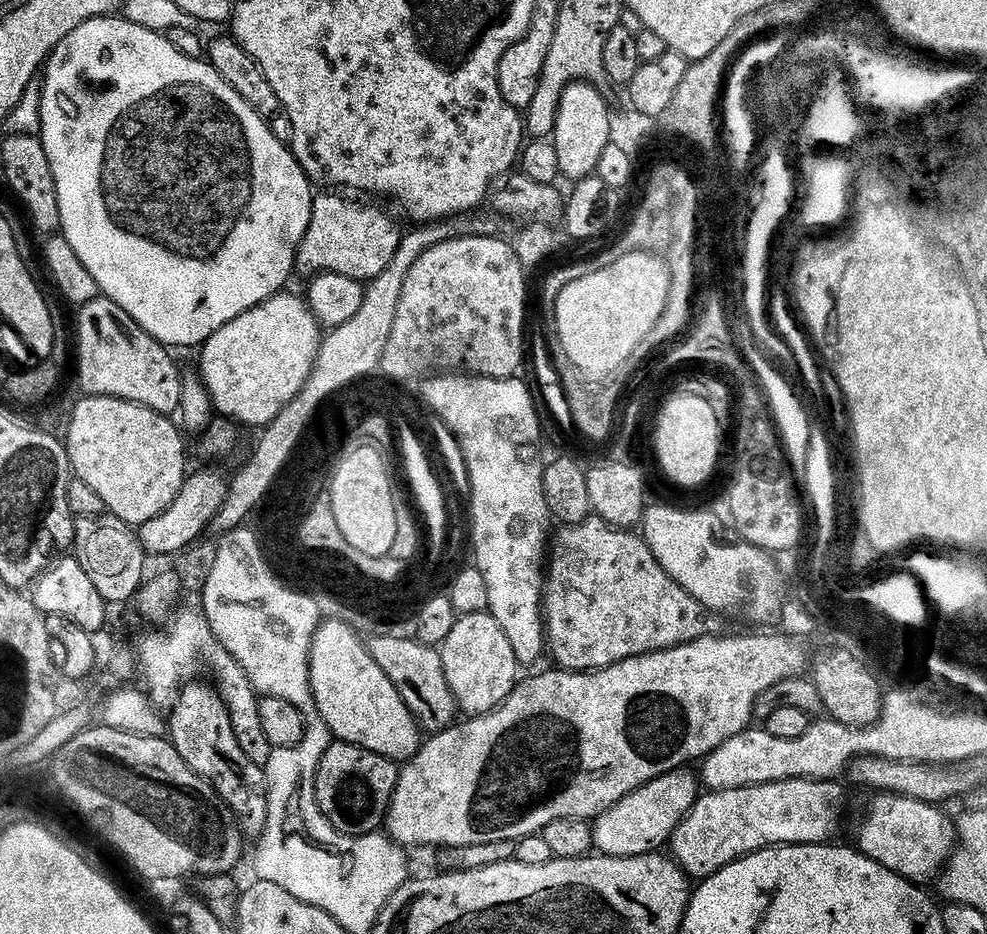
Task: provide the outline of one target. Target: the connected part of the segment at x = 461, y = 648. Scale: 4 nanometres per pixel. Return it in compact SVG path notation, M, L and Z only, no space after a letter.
M487 610L461 615L449 637L444 640L439 654L446 670L446 682L450 682L450 690L456 699L456 707L465 717L488 715L516 689L518 665L514 646L510 646L506 630L498 626Z

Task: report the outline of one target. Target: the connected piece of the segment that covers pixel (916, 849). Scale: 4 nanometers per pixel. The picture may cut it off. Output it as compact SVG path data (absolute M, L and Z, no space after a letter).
M876 794L871 798L872 805L860 828L859 851L904 880L911 880L917 886L927 885L927 880L932 875L933 879L948 863L958 843L953 817L948 817L943 807L914 798L891 794Z

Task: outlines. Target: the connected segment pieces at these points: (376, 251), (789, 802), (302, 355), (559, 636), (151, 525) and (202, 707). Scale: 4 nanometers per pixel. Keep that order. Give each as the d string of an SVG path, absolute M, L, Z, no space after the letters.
M336 190L325 192L328 192L325 196L317 195L313 199L310 226L296 255L296 272L306 278L323 272L345 275L361 282L378 278L378 274L390 266L394 250L398 250L402 228L396 225L394 217L387 216L372 204L347 200Z
M783 780L749 788L723 788L720 792L705 791L674 830L670 841L671 859L693 881L713 876L741 856L749 856L763 848L781 844L822 844L833 839L840 828L840 811L844 808L844 788L830 780Z
M288 295L272 296L266 302L246 310L246 314L234 318L234 322L226 322L226 326L222 326L222 330L215 332L199 349L200 378L212 395L215 411L221 417L241 425L249 424L255 430L263 429L271 420L278 418L281 410L300 393L310 378L320 354L322 324L316 319L307 299L300 297L299 300Z
M595 514L589 516L581 524L570 524L561 527L561 529L561 532L557 536L555 533L554 539L550 544L550 559L546 564L544 599L542 601L544 627L546 629L546 648L550 656L552 652L553 658L560 663L557 665L561 669L570 672L599 672L600 669L614 666L626 658L638 658L642 654L670 650L671 648L682 646L686 642L694 642L699 636L709 635L709 613L689 592L684 590L682 586L678 586L678 582L674 582L674 578L670 578L670 574L666 574L666 570L662 570L662 566L654 558L652 551L648 549L648 544L644 541L643 535L637 534L635 531L627 528L608 524L602 517Z
M202 470L191 473L183 484L179 496L171 503L162 515L141 525L140 537L149 553L174 554L181 553L199 541L209 529L212 520L220 512L228 497L229 481L214 470Z
M196 683L186 684L179 693L176 713L172 718L170 716L170 742L183 760L208 781L218 795L224 797L233 812L249 812L256 816L260 808L256 805L255 796L265 791L264 768L252 762L243 752L224 697L211 683Z

